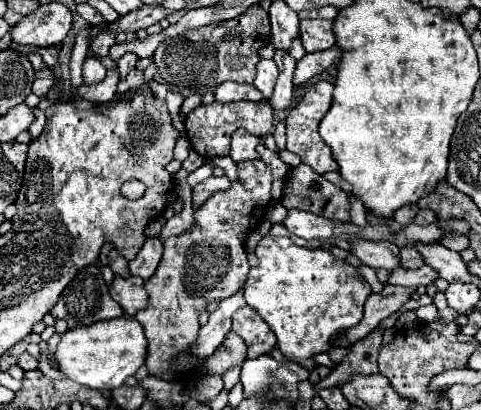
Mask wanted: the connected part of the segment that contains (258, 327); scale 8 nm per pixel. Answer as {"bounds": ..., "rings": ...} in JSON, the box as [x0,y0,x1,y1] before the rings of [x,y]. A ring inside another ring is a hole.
{"bounds":[232,305,276,359],"rings":[[[248,305],[232,315],[232,331],[246,341],[248,357],[252,359],[270,353],[276,347],[276,337],[272,335],[272,329]]]}

